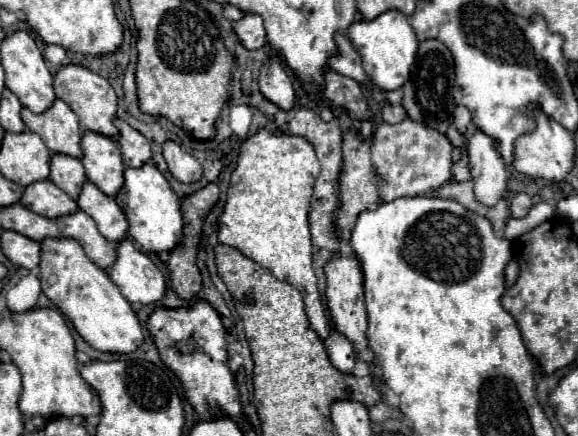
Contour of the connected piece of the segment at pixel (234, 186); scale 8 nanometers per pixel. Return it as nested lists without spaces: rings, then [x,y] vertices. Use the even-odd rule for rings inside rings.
[[[264,127],[258,129],[252,137],[240,143],[238,163],[230,177],[228,197],[218,219],[218,241],[222,245],[234,247],[242,251],[248,259],[256,261],[264,269],[268,269],[276,279],[288,281],[298,291],[302,291],[306,315],[312,329],[320,335],[320,339],[330,335],[330,325],[324,315],[324,307],[320,303],[320,293],[316,287],[316,275],[312,271],[312,245],[310,245],[310,231],[308,231],[308,209],[312,199],[312,185],[320,173],[320,163],[316,159],[314,147],[298,135],[278,135],[270,133]]]

